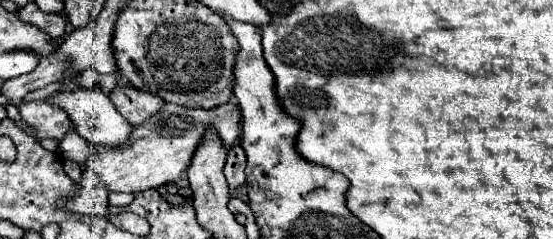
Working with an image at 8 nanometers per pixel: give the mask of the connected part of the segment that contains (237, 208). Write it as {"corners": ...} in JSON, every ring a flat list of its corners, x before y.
{"corners":[[239,197,229,201,229,211,231,213,243,213,243,215,247,215,247,219,255,217,253,211,249,209,249,205]]}

